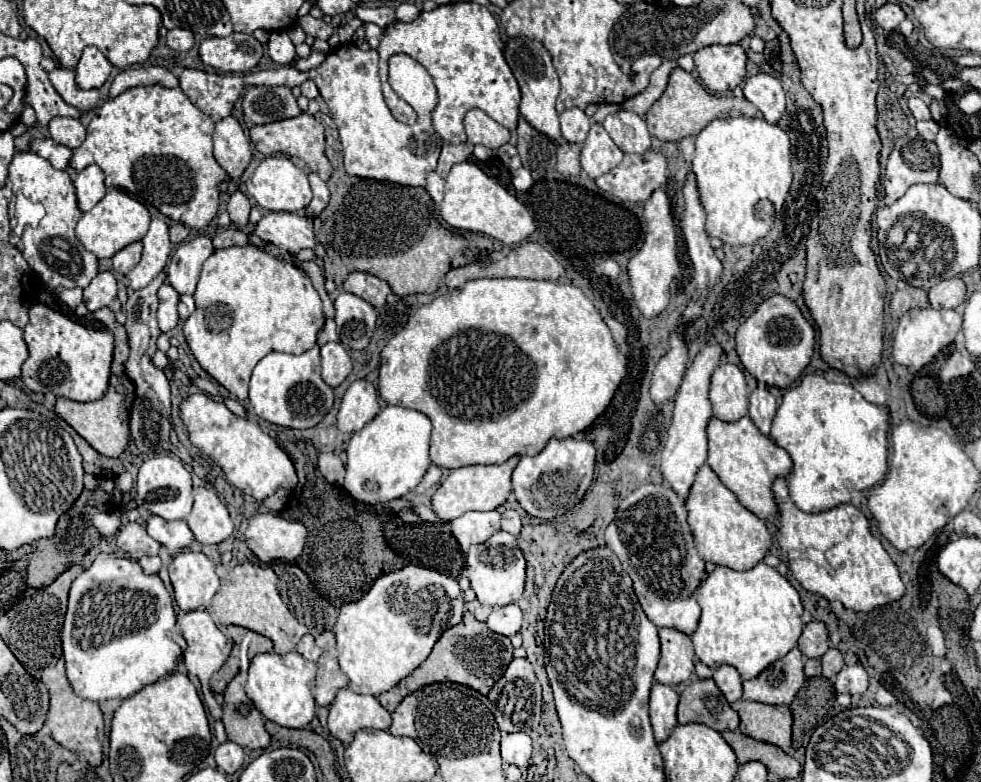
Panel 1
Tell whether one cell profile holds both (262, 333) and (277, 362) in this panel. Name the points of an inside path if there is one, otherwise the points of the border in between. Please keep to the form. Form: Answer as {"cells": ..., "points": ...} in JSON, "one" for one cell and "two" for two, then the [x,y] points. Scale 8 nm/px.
{"cells":"two","points":[[247,403],[248,388],[253,369],[263,357],[272,352],[302,355],[317,344]]}

